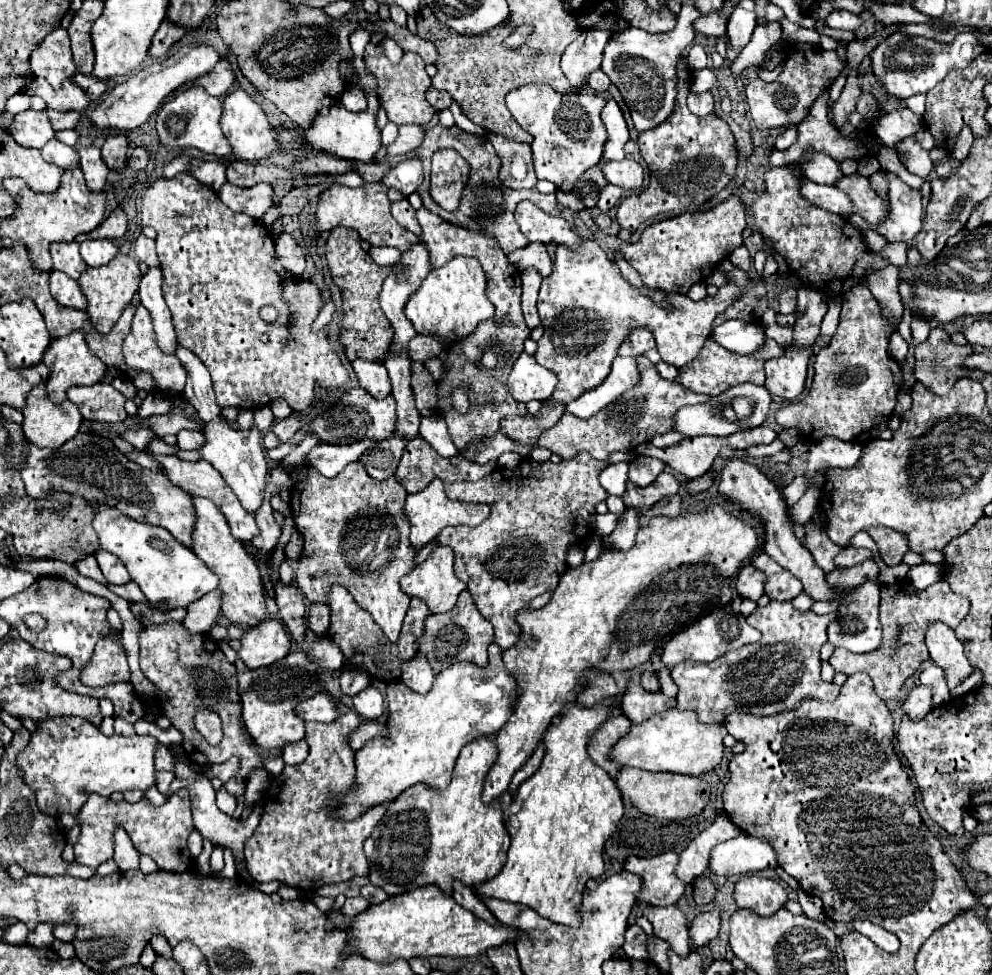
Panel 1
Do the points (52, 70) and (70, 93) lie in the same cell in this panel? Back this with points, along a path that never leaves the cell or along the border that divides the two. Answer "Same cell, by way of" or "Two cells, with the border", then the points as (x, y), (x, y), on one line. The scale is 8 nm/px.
Two cells, with the border (35, 77), (46, 78), (46, 81), (54, 89), (60, 89), (67, 80), (72, 80)

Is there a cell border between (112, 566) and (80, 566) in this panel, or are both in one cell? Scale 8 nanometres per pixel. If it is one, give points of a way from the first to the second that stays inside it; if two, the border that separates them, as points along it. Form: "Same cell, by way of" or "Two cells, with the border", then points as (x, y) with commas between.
Two cells, with the border (95, 554), (98, 567), (100, 568), (102, 575), (106, 578), (107, 583)

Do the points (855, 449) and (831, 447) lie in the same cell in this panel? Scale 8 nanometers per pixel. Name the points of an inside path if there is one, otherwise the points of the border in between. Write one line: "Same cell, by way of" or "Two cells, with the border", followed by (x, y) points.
Same cell, by way of (854, 452), (844, 449)

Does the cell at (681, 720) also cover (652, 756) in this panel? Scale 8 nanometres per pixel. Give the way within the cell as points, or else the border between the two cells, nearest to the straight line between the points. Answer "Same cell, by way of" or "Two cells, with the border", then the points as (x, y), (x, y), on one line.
Same cell, by way of (654, 742)

